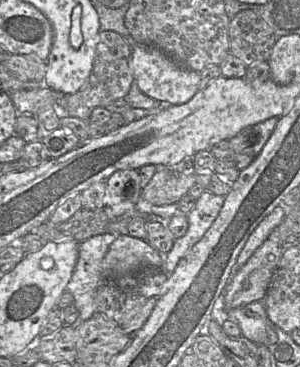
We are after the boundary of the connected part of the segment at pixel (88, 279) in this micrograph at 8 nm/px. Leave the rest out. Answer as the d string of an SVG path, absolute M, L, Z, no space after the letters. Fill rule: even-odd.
M105 233L79 243L78 259L67 291L74 297L80 320L88 320L96 313L96 291L103 276L102 259L117 235Z

